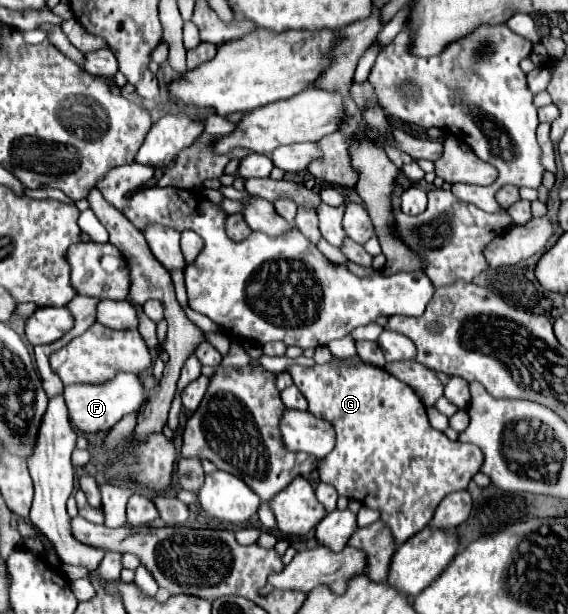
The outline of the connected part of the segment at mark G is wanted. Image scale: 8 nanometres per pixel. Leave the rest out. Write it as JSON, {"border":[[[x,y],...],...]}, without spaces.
{"border":[[[325,363],[313,367],[289,365],[285,371],[309,401],[309,411],[331,421],[337,431],[335,449],[325,459],[321,459],[317,469],[321,481],[333,485],[339,495],[379,511],[381,521],[391,529],[395,545],[403,545],[409,537],[427,527],[439,501],[453,491],[467,489],[469,481],[479,471],[483,461],[481,449],[469,443],[451,441],[445,433],[433,429],[427,421],[425,405],[417,393],[385,369],[367,363],[359,367],[337,367]]]}

